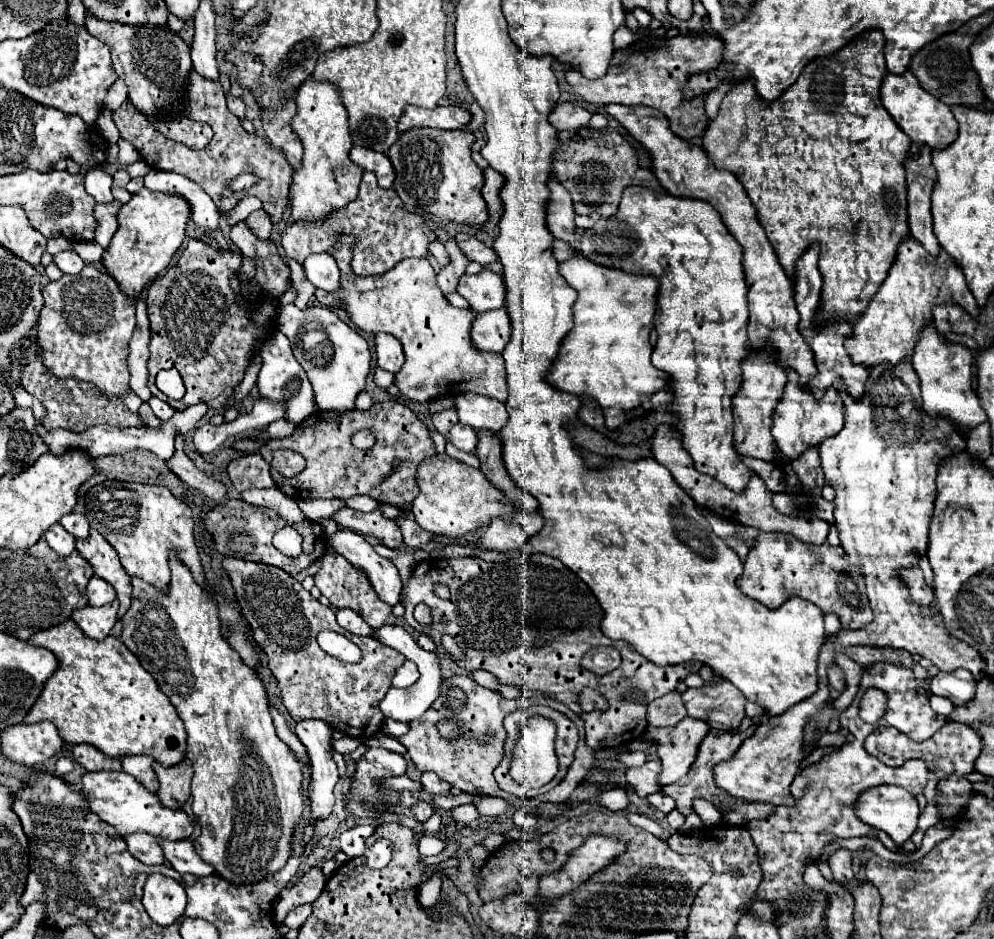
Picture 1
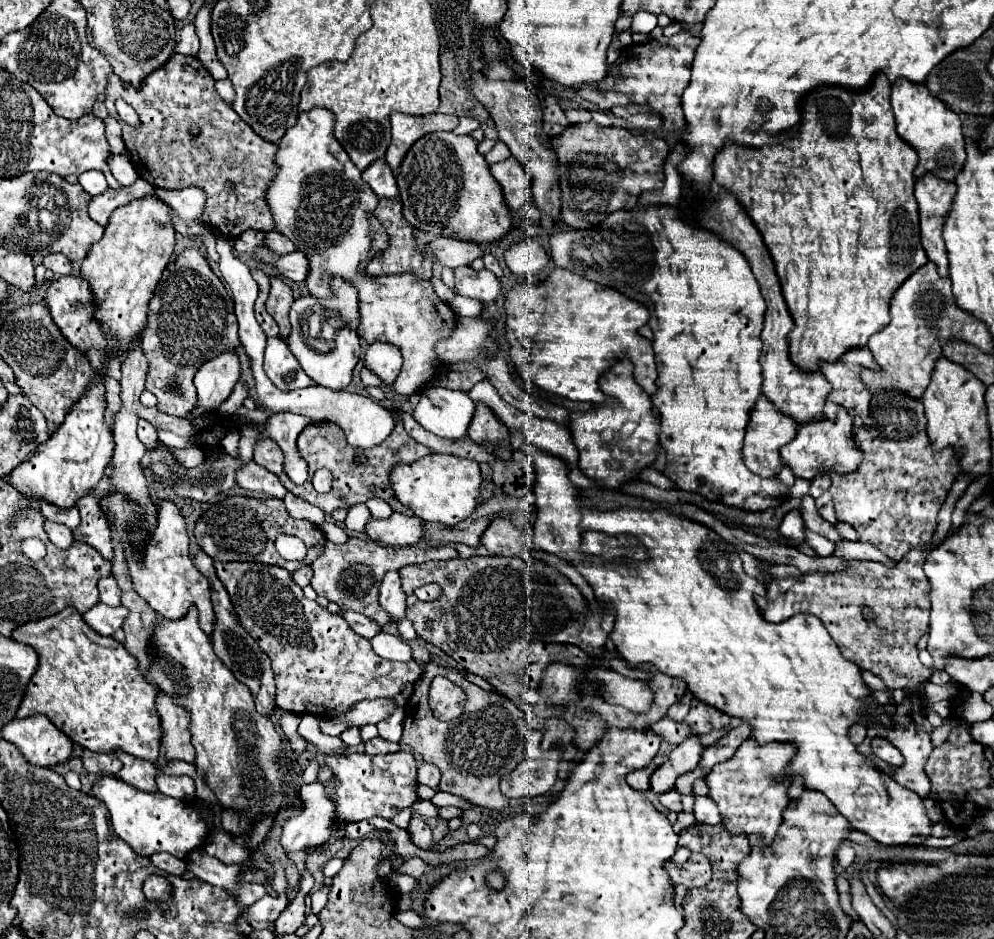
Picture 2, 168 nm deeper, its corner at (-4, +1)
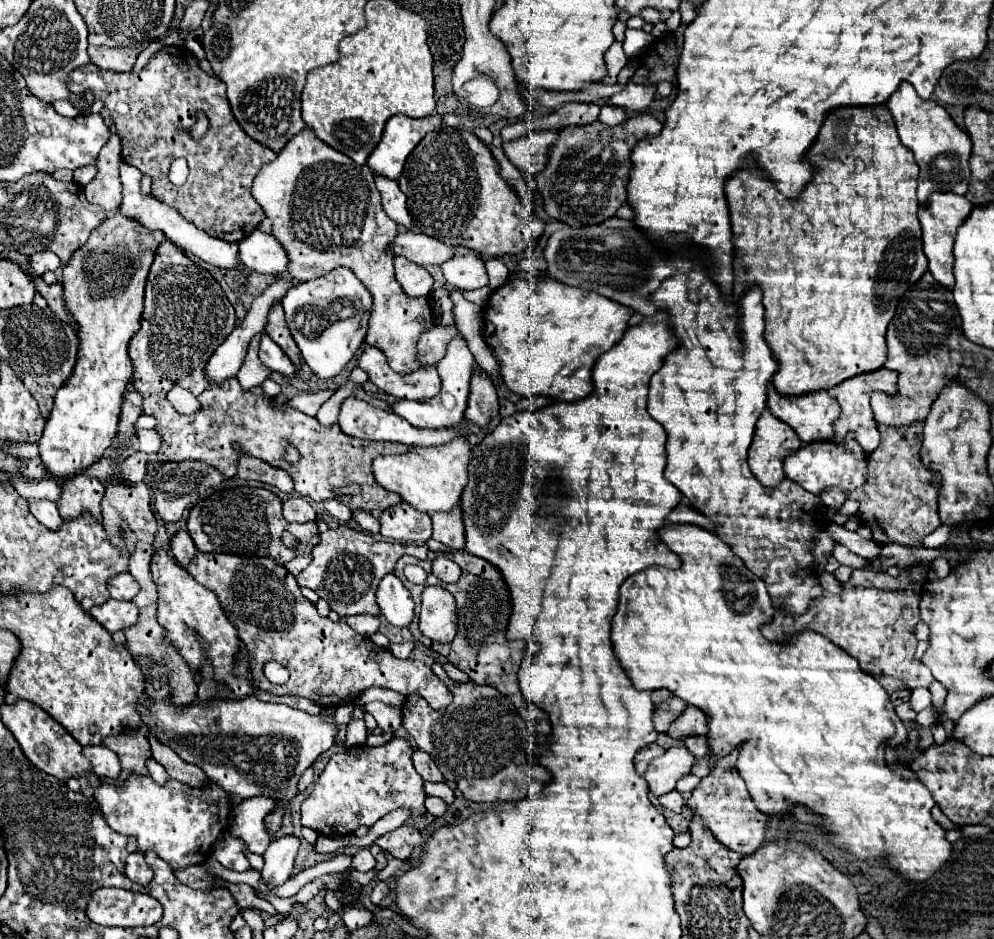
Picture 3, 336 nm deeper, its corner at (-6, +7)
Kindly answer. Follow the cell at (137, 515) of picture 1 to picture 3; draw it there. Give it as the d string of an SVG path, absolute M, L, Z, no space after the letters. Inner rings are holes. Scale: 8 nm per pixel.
M161 546L155 550L153 560L151 560L151 574L153 574L153 580L159 590L159 598L157 598L159 624L165 626L167 636L171 638L171 642L175 642L175 646L179 646L179 650L181 650L183 658L189 662L189 666L193 670L199 668L207 654L213 662L217 680L229 684L229 688L233 690L235 696L251 694L253 686L243 678L235 678L231 672L235 654L239 652L241 644L239 644L237 630L227 620L217 596L209 588L199 584L183 566L179 566L167 546Z

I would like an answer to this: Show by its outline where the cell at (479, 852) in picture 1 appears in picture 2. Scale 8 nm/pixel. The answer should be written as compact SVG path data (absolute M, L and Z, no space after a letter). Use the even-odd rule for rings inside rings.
M411 858L407 862L403 862L399 868L393 868L397 874L407 874L407 876L413 876L413 878L421 878L427 870L431 870L433 866L427 866L421 858Z

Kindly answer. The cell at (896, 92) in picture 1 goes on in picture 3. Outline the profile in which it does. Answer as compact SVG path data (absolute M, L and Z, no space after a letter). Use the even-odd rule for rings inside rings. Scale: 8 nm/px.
M903 82L897 88L897 92L891 94L887 106L895 118L903 146L907 146L915 154L915 160L921 168L917 178L919 204L927 202L931 192L965 194L969 190L969 178L971 178L969 134L953 122L953 118L947 114L947 110L941 104L937 104L935 100L923 100L909 82Z

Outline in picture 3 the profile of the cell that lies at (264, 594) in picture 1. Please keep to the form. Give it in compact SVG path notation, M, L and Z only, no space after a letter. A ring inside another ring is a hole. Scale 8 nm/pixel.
M201 552L199 558L191 566L187 566L187 570L197 582L201 582L203 586L207 586L209 590L217 594L227 618L237 628L241 642L245 644L245 648L249 650L253 658L253 686L259 690L265 690L277 696L281 694L303 696L323 708L335 708L339 704L347 704L349 698L353 702L371 686L389 688L389 690L401 692L403 696L419 692L437 710L453 702L453 694L449 692L449 688L423 662L417 664L411 658L407 660L395 658L389 650L383 650L383 648L375 650L375 644L367 636L361 636L355 630L351 630L351 626L347 626L343 618L339 622L333 622L329 618L319 616L315 604L303 598L295 576L285 566L277 564L273 558L267 558L267 556L265 558L243 558L243 556L231 556L231 554L203 554ZM269 660L275 660L289 670L289 680L283 686L271 684L265 678L263 666Z

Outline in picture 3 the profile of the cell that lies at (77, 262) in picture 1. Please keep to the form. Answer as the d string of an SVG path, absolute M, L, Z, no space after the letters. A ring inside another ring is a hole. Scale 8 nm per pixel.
M45 250L45 252L37 252L31 256L31 266L33 266L35 274L43 276L47 270L57 270L61 266L61 260L57 254Z

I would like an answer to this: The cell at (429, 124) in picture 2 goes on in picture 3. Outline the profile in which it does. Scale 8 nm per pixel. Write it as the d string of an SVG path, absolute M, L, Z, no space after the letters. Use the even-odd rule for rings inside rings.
M405 114L391 116L385 124L385 132L379 146L371 152L371 158L367 160L367 166L375 174L383 174L391 180L397 180L411 150L427 132L439 130L441 124L443 116L439 114L431 114L417 120Z

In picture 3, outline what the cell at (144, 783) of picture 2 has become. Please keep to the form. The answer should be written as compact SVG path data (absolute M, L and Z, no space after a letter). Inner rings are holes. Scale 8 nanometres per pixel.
M127 732L123 736L105 738L103 744L107 744L113 752L117 752L121 760L121 768L131 774L147 774L147 760L151 760L151 746L147 736L141 732Z

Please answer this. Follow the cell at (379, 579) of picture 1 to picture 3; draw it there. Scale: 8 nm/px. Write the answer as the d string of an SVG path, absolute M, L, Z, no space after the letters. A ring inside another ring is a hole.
M387 574L377 588L377 604L381 614L393 626L409 626L413 620L413 598L395 574Z

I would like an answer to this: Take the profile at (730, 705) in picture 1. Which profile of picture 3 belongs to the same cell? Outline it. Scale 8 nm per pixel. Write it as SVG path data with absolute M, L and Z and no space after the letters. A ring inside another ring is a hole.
M687 706L667 732L671 738L681 740L681 736L687 738L687 736L695 736L695 734L707 734L707 730L709 730L707 714L695 706Z

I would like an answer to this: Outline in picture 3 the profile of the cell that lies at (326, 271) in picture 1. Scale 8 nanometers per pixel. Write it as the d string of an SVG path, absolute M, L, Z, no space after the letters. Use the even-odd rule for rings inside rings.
M253 230L245 240L239 242L241 262L255 272L281 276L287 272L289 256L281 242L273 234Z

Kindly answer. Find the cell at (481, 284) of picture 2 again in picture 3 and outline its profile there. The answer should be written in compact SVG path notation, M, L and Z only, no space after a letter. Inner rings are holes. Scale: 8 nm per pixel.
M455 256L441 264L447 282L459 290L477 290L489 284L485 262L479 256Z

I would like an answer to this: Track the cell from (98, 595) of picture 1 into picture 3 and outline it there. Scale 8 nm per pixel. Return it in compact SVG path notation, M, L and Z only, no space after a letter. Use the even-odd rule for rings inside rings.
M127 572L111 576L107 588L109 588L111 598L115 598L115 600L131 600L139 592L139 584Z

